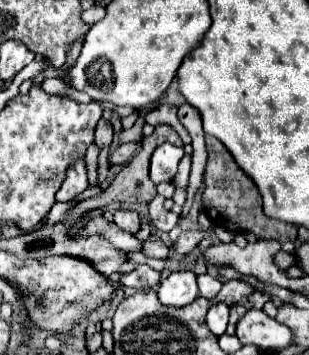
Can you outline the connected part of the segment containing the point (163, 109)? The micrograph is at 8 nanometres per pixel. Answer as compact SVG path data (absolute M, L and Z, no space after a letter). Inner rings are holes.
M167 102L157 104L153 110L149 110L149 112L145 114L145 122L147 122L147 124L153 124L153 126L169 124L169 126L173 126L173 128L177 130L177 134L181 134L181 140L183 140L185 146L191 144L189 132L183 128L183 124L181 124L179 118L177 118L177 106L175 106L175 104L167 104Z

